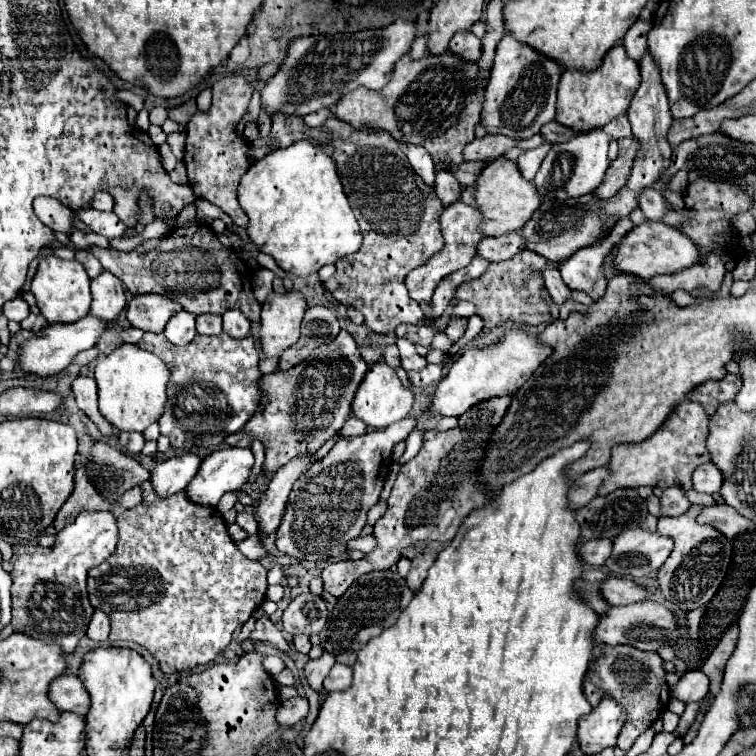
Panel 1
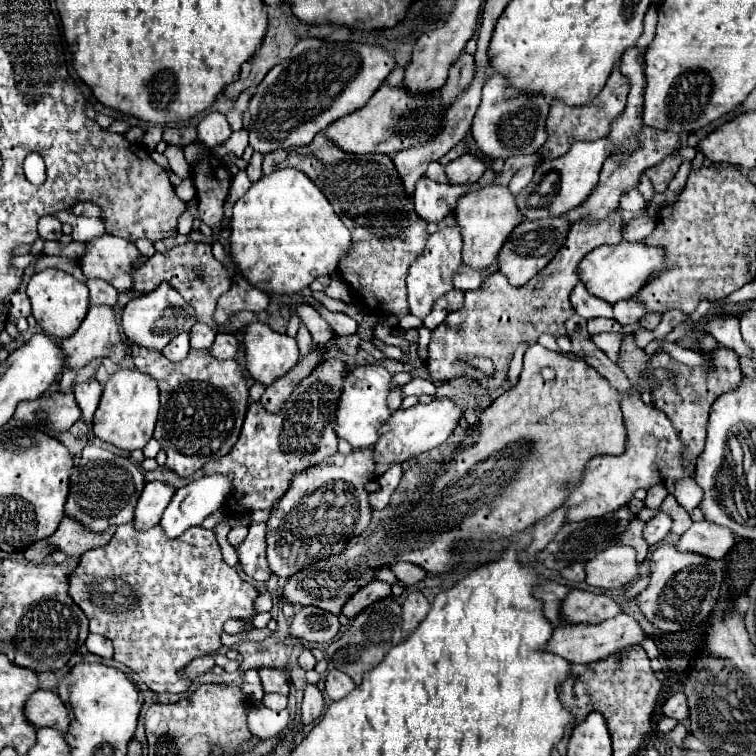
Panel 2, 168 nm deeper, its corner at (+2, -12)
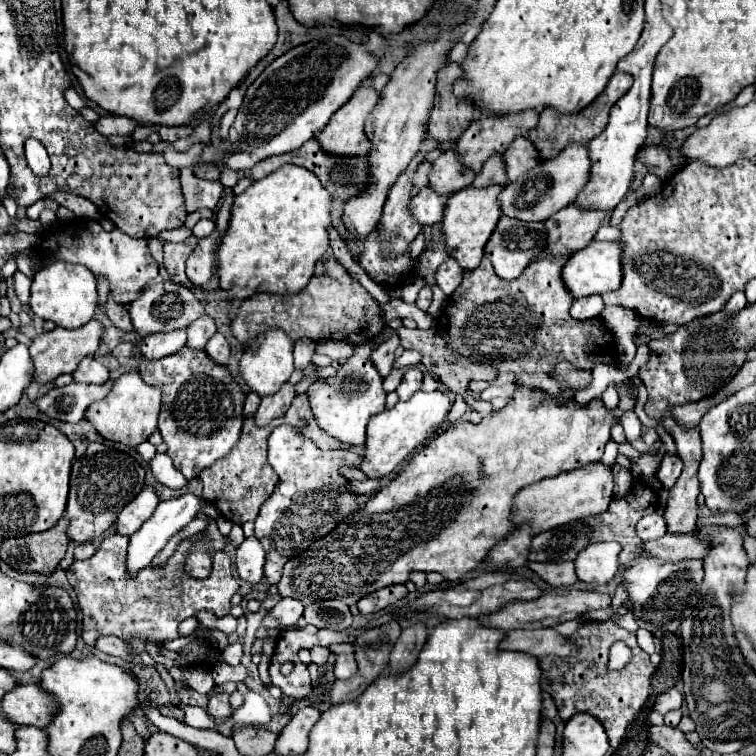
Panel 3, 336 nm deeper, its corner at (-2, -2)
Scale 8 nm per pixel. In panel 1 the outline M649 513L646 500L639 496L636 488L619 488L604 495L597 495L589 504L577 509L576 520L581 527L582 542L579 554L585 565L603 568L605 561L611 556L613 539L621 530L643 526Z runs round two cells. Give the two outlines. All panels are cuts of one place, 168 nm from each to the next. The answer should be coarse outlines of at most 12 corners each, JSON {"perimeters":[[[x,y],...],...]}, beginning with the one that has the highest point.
{"perimeters":[[[636,488],[597,495],[577,509],[580,541],[614,539],[649,513]],[[597,537],[582,543],[586,566],[604,567],[613,539]]]}

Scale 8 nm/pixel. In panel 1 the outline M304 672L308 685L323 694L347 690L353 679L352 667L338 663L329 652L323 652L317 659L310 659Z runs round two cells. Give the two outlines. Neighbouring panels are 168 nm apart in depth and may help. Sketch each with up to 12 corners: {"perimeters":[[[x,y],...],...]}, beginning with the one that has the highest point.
{"perimeters":[[[329,652],[310,659],[304,675],[312,689],[322,692],[324,678],[338,664]],[[343,663],[331,668],[323,694],[351,687],[353,669]]]}

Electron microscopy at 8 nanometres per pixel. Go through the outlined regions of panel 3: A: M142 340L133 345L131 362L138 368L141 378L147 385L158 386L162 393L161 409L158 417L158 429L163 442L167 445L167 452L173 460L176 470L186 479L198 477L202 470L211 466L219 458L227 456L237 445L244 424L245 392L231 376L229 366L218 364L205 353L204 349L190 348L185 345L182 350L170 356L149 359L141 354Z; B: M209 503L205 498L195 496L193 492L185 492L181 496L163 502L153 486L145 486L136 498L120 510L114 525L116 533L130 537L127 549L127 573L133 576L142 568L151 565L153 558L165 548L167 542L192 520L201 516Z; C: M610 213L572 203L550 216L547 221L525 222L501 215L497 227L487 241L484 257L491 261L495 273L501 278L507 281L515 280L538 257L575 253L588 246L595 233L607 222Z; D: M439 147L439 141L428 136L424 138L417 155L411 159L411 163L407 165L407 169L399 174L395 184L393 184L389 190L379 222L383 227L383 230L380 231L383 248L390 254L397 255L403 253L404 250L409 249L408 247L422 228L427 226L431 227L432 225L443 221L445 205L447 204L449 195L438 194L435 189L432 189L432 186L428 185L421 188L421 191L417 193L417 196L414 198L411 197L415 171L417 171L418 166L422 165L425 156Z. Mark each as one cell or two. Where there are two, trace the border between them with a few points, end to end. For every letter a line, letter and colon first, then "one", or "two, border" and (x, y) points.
A: one
B: two, border (162, 501), (156, 506), (150, 516), (129, 536)
C: two, border (545, 221), (548, 245), (540, 256)
D: two, border (412, 198), (409, 204), (411, 214), (423, 227)

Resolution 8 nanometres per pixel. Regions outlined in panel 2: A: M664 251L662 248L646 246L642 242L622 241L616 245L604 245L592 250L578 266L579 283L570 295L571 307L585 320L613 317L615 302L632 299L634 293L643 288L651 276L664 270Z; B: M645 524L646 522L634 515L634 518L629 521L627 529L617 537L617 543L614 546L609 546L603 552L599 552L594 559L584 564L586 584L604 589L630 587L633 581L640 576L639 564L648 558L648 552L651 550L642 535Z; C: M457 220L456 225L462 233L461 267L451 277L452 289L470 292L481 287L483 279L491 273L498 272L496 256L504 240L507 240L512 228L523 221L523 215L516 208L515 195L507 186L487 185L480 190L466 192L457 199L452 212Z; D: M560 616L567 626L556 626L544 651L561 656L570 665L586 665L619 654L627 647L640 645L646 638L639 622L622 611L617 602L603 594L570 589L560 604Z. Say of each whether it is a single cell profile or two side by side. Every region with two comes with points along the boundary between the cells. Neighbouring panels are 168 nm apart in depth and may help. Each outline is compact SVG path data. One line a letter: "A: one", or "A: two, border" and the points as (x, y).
A: two, border (579, 281), (589, 292), (604, 299), (611, 305)
B: two, border (617, 542), (634, 549), (635, 560), (638, 564)
C: two, border (461, 263), (474, 268), (486, 268), (495, 263)
D: two, border (622, 611), (599, 623), (567, 625)

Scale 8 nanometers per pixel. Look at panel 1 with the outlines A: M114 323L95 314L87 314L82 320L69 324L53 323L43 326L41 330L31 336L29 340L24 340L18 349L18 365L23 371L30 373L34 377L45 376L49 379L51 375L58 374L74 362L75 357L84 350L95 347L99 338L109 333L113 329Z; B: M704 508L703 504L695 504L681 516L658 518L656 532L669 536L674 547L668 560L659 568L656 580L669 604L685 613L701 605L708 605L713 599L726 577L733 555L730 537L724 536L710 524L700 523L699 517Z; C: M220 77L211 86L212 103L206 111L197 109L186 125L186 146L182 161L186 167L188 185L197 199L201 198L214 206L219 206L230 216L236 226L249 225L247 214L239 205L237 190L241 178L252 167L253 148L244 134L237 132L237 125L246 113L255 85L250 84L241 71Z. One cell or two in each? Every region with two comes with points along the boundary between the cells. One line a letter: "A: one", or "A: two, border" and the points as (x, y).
A: one
B: one
C: one

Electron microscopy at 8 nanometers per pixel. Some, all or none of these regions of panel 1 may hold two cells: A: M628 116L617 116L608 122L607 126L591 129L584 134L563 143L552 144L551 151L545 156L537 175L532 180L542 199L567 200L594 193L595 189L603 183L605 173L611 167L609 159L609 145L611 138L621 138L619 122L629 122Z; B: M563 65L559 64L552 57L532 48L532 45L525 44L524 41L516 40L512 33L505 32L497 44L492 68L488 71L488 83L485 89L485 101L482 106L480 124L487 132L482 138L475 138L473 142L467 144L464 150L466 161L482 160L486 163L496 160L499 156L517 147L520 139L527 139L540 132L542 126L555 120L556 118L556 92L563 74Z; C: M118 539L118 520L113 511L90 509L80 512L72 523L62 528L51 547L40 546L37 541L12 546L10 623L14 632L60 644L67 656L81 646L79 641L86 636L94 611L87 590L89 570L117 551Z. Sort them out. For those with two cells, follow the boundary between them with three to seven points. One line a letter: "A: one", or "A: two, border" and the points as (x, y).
A: one
B: two, border (487, 133), (508, 135), (519, 139)
C: one

